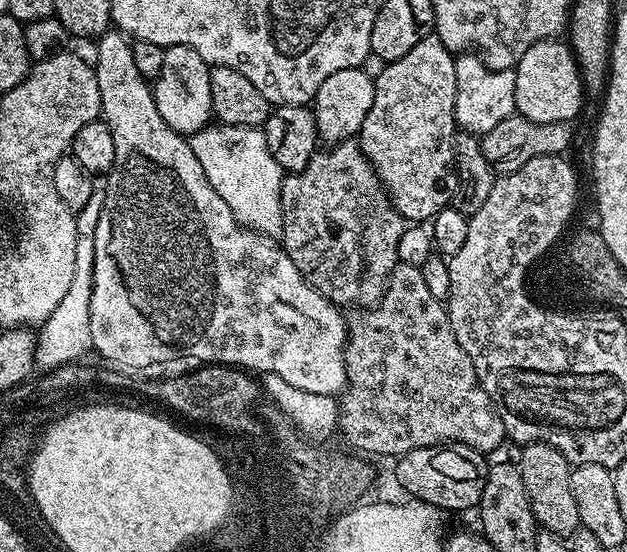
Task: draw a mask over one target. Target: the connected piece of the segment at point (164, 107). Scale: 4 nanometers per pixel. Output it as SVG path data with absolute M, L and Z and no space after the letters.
M168 46L165 49L165 64L161 64L161 72L153 80L153 93L157 112L161 112L161 120L169 124L179 134L190 136L202 130L212 121L211 93L209 80L211 67L193 48L188 46Z

